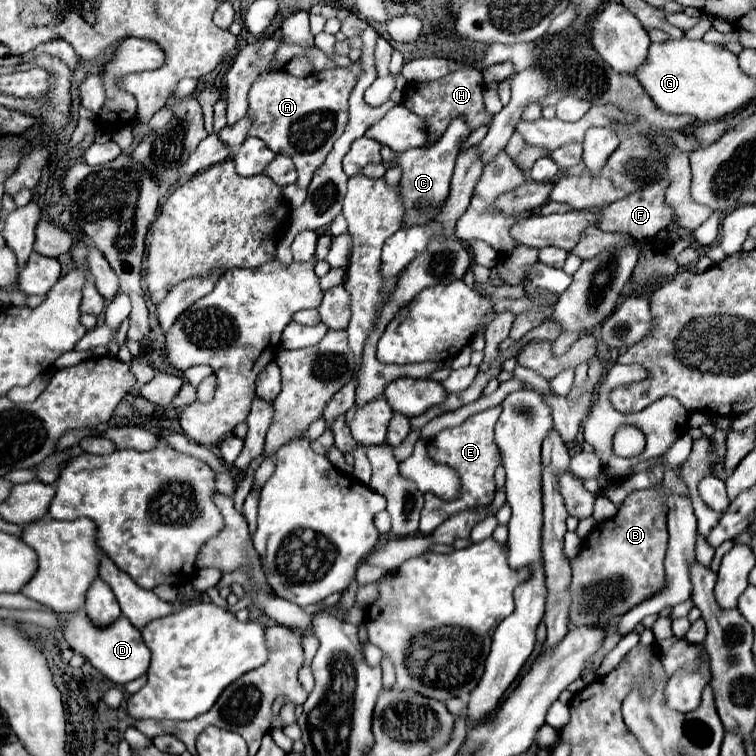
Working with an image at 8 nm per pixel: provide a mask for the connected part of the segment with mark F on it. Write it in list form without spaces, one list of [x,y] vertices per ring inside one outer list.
[[[659,178],[659,180],[653,180],[651,184],[639,188],[637,192],[629,194],[627,198],[621,198],[621,200],[605,206],[601,210],[601,222],[597,222],[597,226],[603,232],[623,232],[623,234],[629,234],[629,236],[633,236],[639,242],[653,240],[655,234],[659,230],[663,230],[663,228],[669,228],[669,224],[675,218],[675,212],[665,202],[665,188],[667,186],[669,186],[669,180],[667,178]]]

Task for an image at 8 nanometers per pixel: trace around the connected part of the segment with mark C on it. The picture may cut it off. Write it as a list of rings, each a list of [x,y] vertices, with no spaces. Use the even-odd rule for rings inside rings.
[[[455,118],[449,124],[449,130],[443,134],[441,142],[437,142],[437,146],[411,148],[411,150],[407,150],[403,154],[395,154],[387,146],[383,146],[383,150],[381,150],[383,162],[399,166],[403,170],[403,178],[399,182],[399,190],[401,190],[401,198],[403,198],[403,204],[405,204],[405,226],[427,224],[431,220],[433,210],[437,210],[441,206],[441,202],[445,202],[445,198],[449,194],[449,182],[451,182],[451,176],[453,176],[457,150],[459,150],[461,142],[469,134],[471,134],[471,130],[465,126],[465,122]]]

